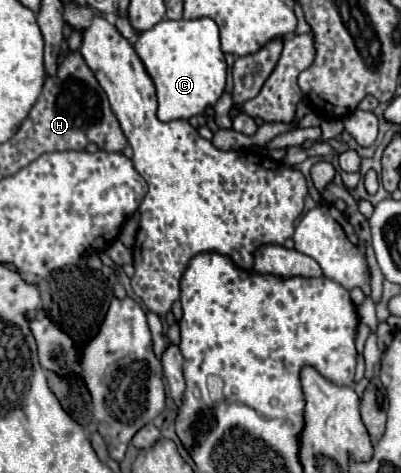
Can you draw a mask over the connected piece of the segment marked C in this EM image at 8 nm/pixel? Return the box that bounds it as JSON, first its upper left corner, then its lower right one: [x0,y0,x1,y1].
[133,19,227,121]

